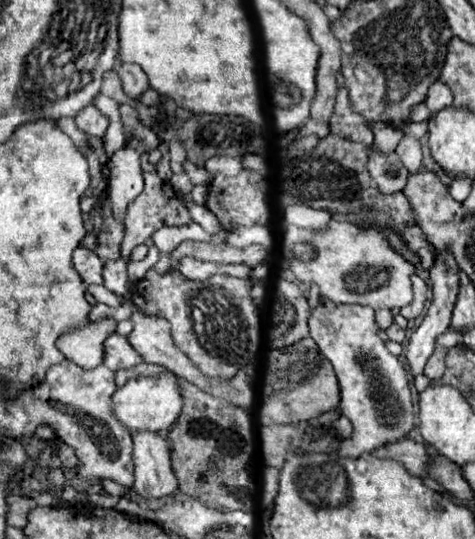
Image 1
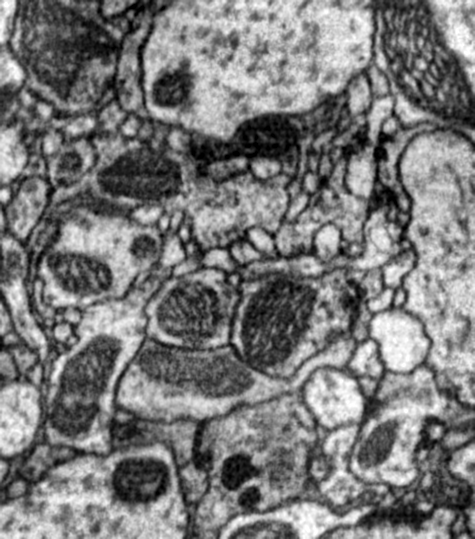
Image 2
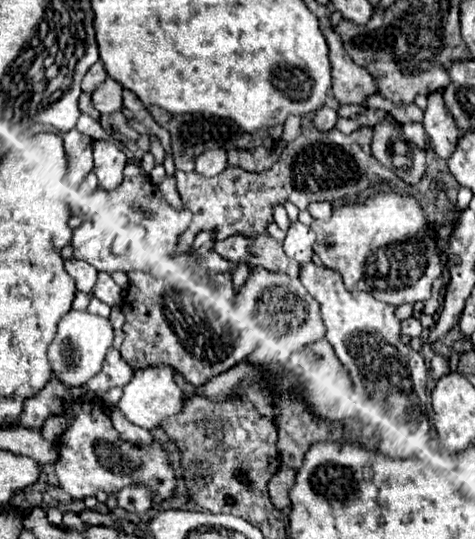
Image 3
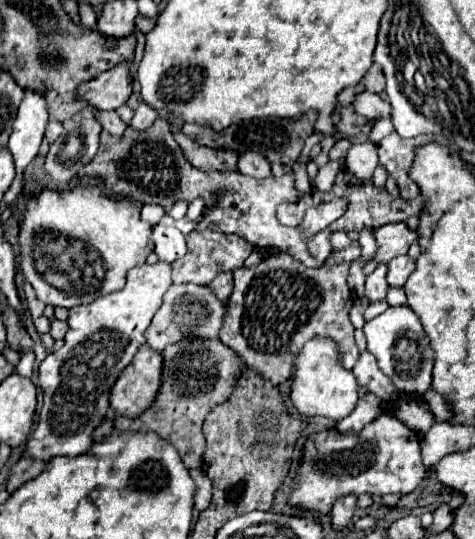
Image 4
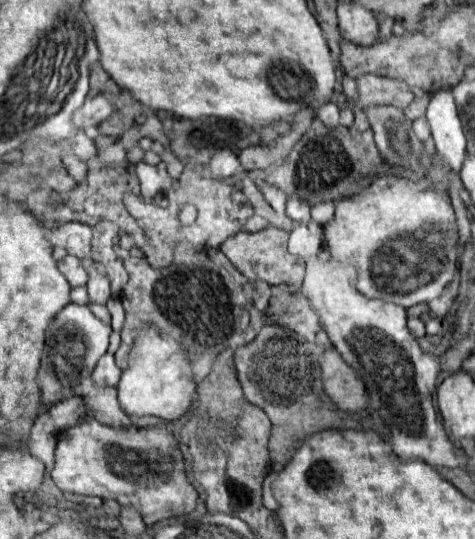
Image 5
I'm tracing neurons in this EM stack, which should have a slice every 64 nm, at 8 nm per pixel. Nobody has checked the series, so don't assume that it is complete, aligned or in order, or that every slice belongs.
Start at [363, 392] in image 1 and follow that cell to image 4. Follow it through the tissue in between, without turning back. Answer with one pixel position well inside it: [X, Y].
[102, 337]

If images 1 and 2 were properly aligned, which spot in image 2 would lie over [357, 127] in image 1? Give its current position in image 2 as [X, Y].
[99, 126]

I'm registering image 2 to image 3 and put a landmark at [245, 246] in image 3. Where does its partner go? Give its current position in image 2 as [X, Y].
[224, 250]

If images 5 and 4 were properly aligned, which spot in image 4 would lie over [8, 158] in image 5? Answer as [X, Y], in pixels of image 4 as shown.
[466, 158]

